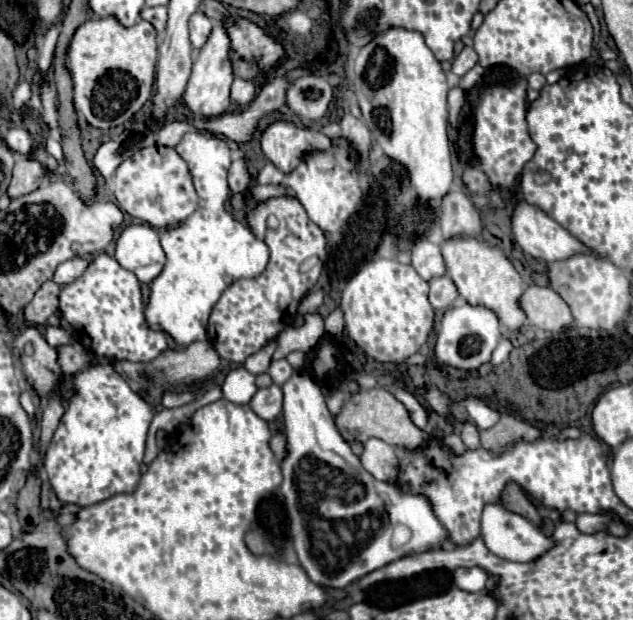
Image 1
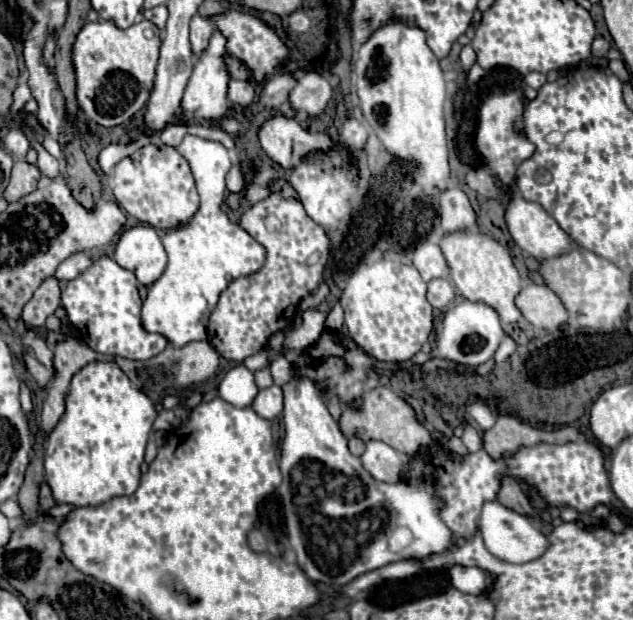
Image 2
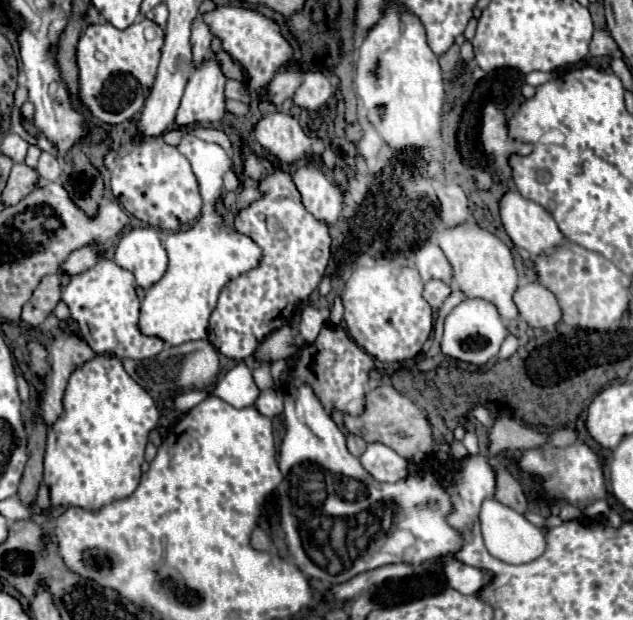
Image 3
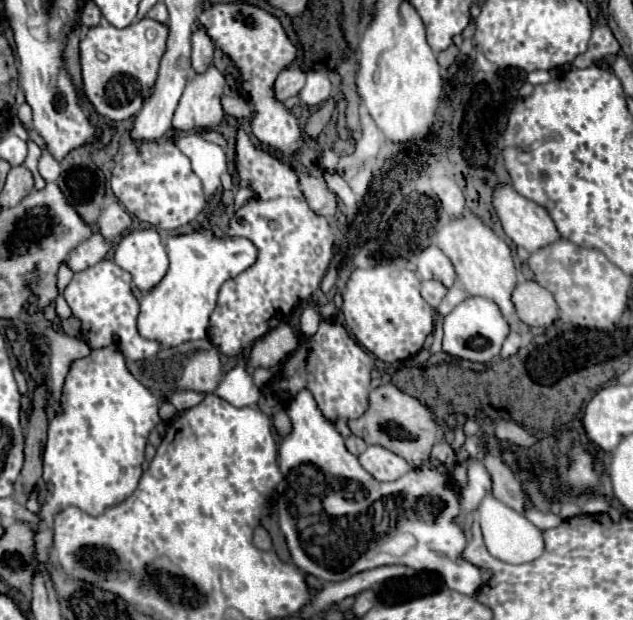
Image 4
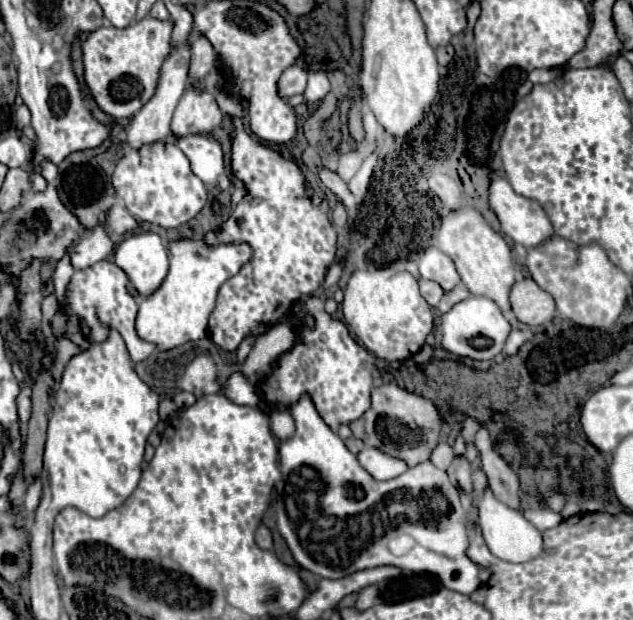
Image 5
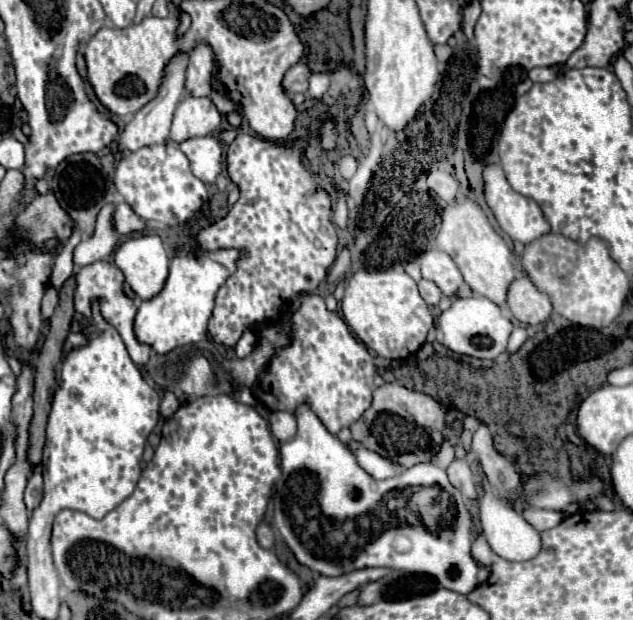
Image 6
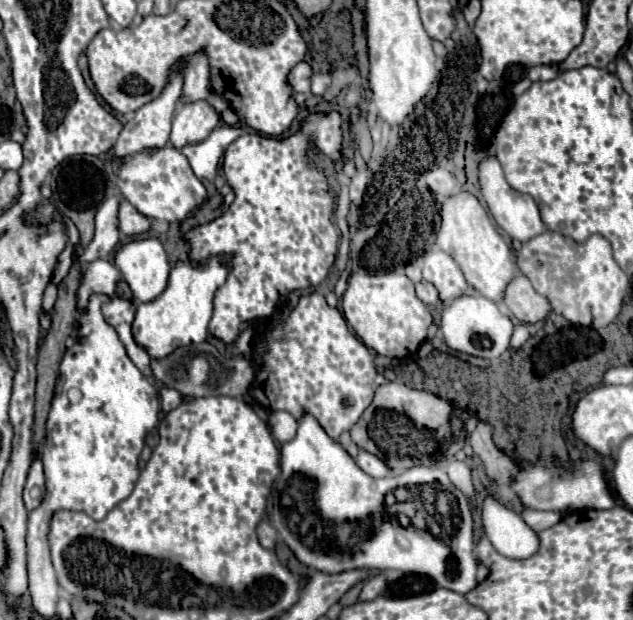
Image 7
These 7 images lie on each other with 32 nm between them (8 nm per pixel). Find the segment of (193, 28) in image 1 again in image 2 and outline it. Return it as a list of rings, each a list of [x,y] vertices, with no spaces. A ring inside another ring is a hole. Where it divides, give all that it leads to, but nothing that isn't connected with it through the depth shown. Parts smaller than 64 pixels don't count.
[[[196,14],[196,16],[190,20],[190,42],[192,42],[194,54],[200,54],[200,52],[206,48],[208,40],[210,40],[210,36],[212,36],[212,30],[214,30],[212,22],[210,22],[208,18],[200,16],[200,14]]]

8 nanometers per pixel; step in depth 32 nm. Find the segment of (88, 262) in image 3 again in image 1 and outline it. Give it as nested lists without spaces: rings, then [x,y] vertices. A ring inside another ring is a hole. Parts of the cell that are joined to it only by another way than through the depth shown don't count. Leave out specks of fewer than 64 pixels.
[[[72,258],[72,260],[68,260],[68,262],[64,262],[64,264],[60,264],[60,266],[56,268],[52,280],[54,280],[58,286],[66,286],[66,284],[70,284],[72,280],[76,280],[76,278],[86,270],[86,266],[88,266],[88,260],[84,260],[84,258]]]

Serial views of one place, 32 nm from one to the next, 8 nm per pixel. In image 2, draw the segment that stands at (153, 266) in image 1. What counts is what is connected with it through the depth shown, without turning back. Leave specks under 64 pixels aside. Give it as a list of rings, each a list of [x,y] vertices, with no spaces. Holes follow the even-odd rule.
[[[140,224],[124,230],[116,244],[114,260],[122,268],[134,272],[144,286],[158,280],[166,266],[166,252],[156,228]]]

